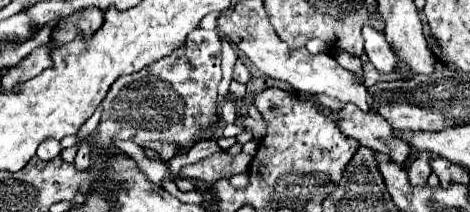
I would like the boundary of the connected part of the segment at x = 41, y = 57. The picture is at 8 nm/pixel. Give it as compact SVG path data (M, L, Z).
M39 47L35 49L27 59L23 59L19 65L17 65L17 71L23 75L23 77L33 77L41 71L45 71L47 67L51 67L51 47Z

